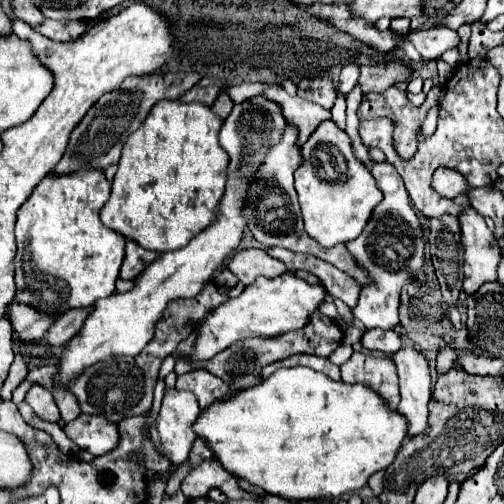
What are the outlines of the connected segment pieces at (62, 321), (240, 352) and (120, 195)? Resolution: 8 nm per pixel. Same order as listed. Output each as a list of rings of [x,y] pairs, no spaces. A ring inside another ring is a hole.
[[[92,306],[90,308],[74,308],[74,310],[68,310],[66,314],[62,314],[58,318],[58,322],[44,336],[44,342],[52,348],[66,344],[80,330],[80,324],[84,324],[88,312],[92,312]]]
[[[314,312],[310,322],[300,330],[292,330],[292,332],[272,336],[272,338],[240,340],[240,344],[230,344],[224,352],[216,354],[212,360],[198,362],[198,366],[208,370],[210,374],[216,374],[224,382],[228,382],[226,396],[232,396],[236,392],[242,392],[244,388],[252,388],[252,386],[260,384],[264,366],[268,366],[272,362],[278,362],[278,360],[284,360],[292,354],[314,354],[314,356],[320,356],[320,358],[328,358],[338,348],[342,338],[344,338],[344,332],[340,330],[336,320],[324,316],[322,312]]]
[[[162,100],[162,102],[158,102],[158,104],[150,110],[150,114],[148,114],[148,118],[142,122],[142,126],[140,126],[136,132],[132,132],[132,134],[128,136],[126,144],[124,144],[122,158],[120,158],[120,162],[118,162],[118,172],[116,172],[114,182],[112,182],[112,194],[110,194],[108,202],[104,204],[104,208],[102,208],[102,212],[100,212],[102,224],[108,226],[108,228],[112,228],[112,230],[116,230],[116,232],[120,232],[120,234],[126,236],[126,238],[138,242],[138,244],[140,244],[142,248],[146,248],[146,250],[170,252],[170,250],[180,250],[180,248],[184,248],[198,232],[202,232],[202,230],[204,230],[210,222],[214,222],[216,216],[218,216],[218,204],[220,204],[220,200],[222,200],[222,196],[224,196],[226,168],[228,168],[228,162],[230,162],[230,156],[226,154],[226,150],[224,150],[224,148],[220,146],[220,142],[218,142],[218,132],[220,132],[220,128],[222,128],[222,122],[224,122],[224,120],[222,120],[220,116],[216,116],[216,114],[210,110],[210,106],[200,104],[200,102],[190,102],[190,104],[186,104],[186,102],[182,102],[182,100]]]

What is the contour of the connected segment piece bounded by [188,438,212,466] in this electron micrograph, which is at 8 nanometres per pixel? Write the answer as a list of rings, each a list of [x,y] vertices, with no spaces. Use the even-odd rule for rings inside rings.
[[[196,438],[196,442],[194,442],[194,448],[192,448],[192,452],[190,452],[190,462],[192,462],[192,466],[198,466],[202,460],[206,460],[206,458],[212,458],[212,450],[208,448],[208,444],[204,444],[204,440],[200,440],[200,438]]]

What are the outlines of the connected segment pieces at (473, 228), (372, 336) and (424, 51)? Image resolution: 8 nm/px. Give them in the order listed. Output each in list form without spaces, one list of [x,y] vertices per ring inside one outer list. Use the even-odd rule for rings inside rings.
[[[466,208],[460,212],[460,226],[462,226],[462,242],[464,242],[464,292],[470,296],[486,282],[496,282],[496,268],[500,262],[500,248],[496,248],[496,238],[492,230],[486,226],[484,218],[474,210]]]
[[[366,330],[362,344],[368,350],[378,350],[382,354],[394,354],[402,348],[402,338],[394,330]]]
[[[430,28],[430,30],[414,30],[402,36],[412,42],[412,46],[420,52],[424,60],[436,60],[446,50],[458,46],[458,34],[450,28]]]

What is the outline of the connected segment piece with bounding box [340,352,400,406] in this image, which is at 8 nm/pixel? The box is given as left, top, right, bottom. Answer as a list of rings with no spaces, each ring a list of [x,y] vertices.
[[[354,352],[352,358],[340,366],[340,370],[344,382],[370,384],[382,398],[388,400],[390,406],[398,406],[400,402],[398,374],[390,358],[374,358],[374,356]]]

